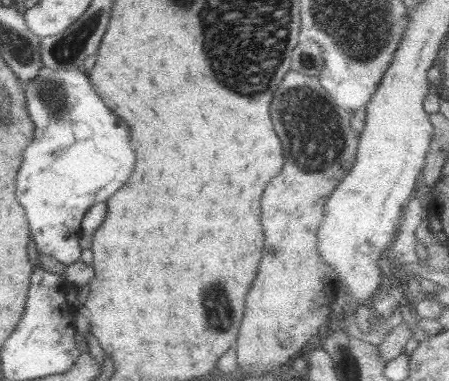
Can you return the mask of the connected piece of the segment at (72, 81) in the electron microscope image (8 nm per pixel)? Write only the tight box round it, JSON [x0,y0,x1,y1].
[17,66,135,267]

